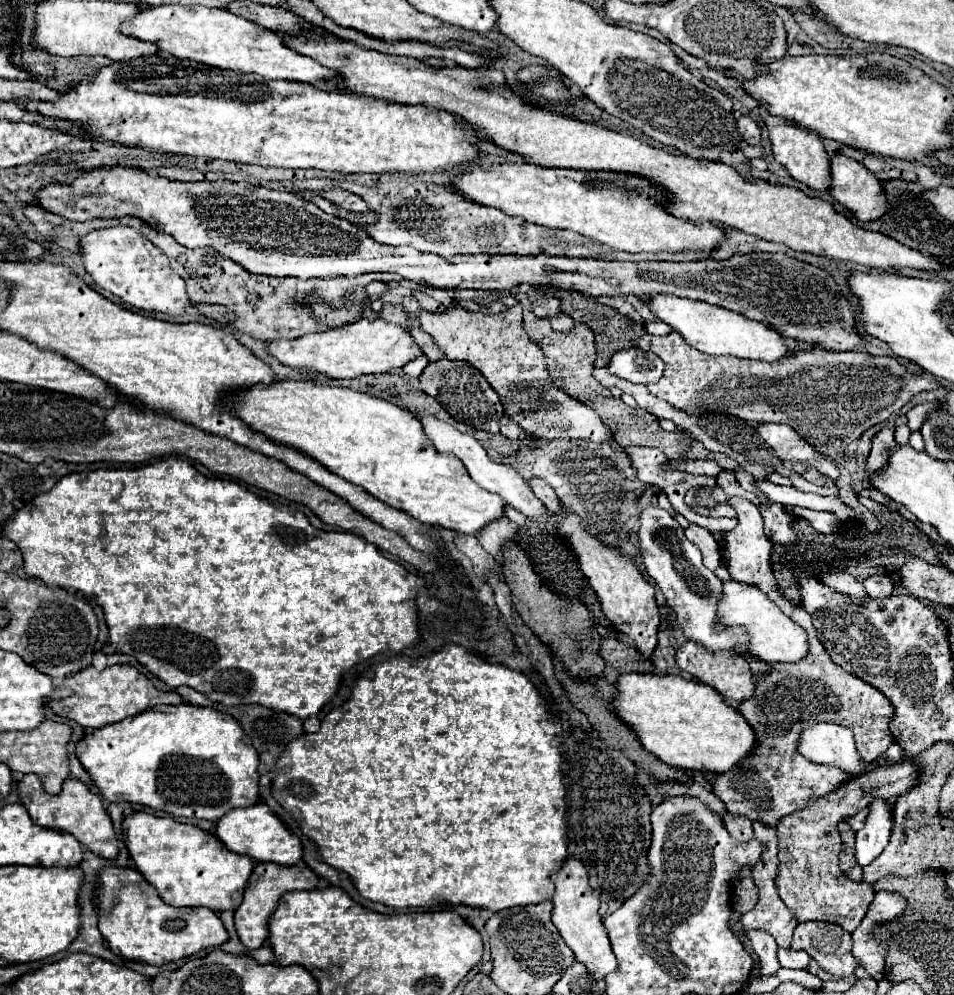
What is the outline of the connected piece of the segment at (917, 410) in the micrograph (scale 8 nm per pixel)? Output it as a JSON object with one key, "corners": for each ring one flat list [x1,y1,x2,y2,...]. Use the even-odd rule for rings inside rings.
{"corners":[[926,402,926,404,918,404,918,406,910,408,910,410,906,412,908,428,910,428,910,430,920,430,922,424,926,422,926,416,928,416,932,410,936,410,936,408,938,408,936,402]]}

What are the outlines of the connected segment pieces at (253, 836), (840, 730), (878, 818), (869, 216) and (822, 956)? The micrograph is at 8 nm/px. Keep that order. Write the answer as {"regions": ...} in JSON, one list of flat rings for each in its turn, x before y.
{"regions":[[[254,804,250,808,234,808,226,816,222,816,222,820,218,820,214,834,232,852,246,854,256,862,276,862,282,866,294,866,300,864,304,854,300,838,296,834,290,834,290,830,266,804]],[[814,722,814,726,806,726,798,738,798,752,814,764,834,766,852,774,864,774,878,766,876,762,864,762,858,756,850,728,830,722]],[[872,798,868,808,870,808,870,812,868,812,866,822,864,822,864,828,856,832,856,860,860,866,866,866,876,856,880,856,882,850,888,846,888,840,892,834,892,810,890,810,888,802,884,798]],[[834,154,830,158,830,194,836,202,854,212,858,220,876,220,886,210,886,196,880,180,854,158]],[[802,922,794,930,790,948,808,952,820,968,838,978,850,978,860,968,852,954,852,936,838,924]]]}

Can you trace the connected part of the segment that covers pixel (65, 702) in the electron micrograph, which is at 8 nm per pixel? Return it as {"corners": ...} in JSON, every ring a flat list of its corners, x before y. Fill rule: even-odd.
{"corners":[[116,664,116,666,108,666,104,670,96,670,94,666,90,666,70,678,66,678,64,686,68,686,72,690,72,696,52,702,50,708,58,716,76,720,86,730,96,730,96,728,120,722,128,716,140,714,140,712,144,712,152,706,158,706,158,704,174,704,176,706,176,704,184,702,178,692,162,692,162,690,154,688,152,682,138,668,134,668,130,664]]}

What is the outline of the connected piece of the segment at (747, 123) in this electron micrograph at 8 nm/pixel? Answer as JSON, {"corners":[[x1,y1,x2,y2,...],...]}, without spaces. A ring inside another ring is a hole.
{"corners":[[748,116,738,118,738,130,748,144,760,144,760,126]]}

